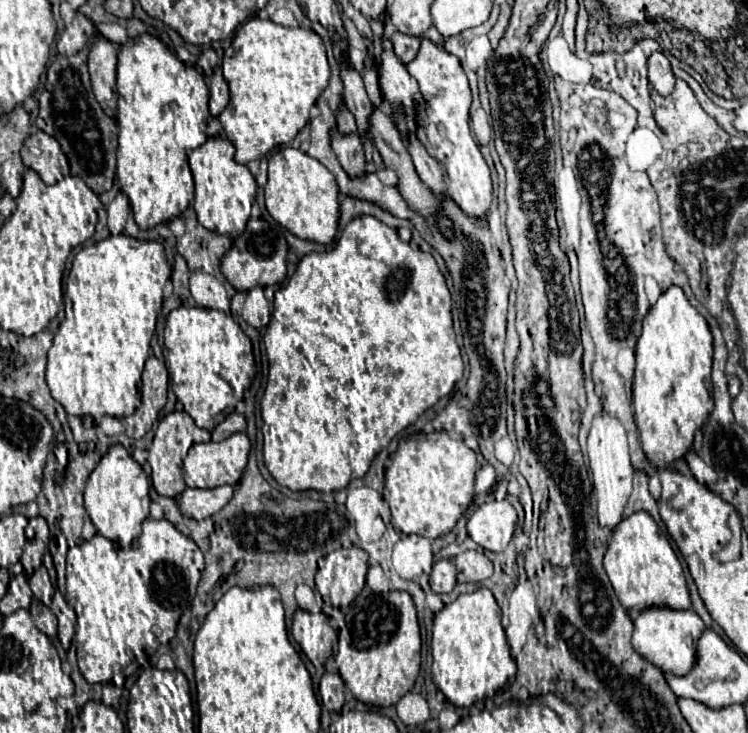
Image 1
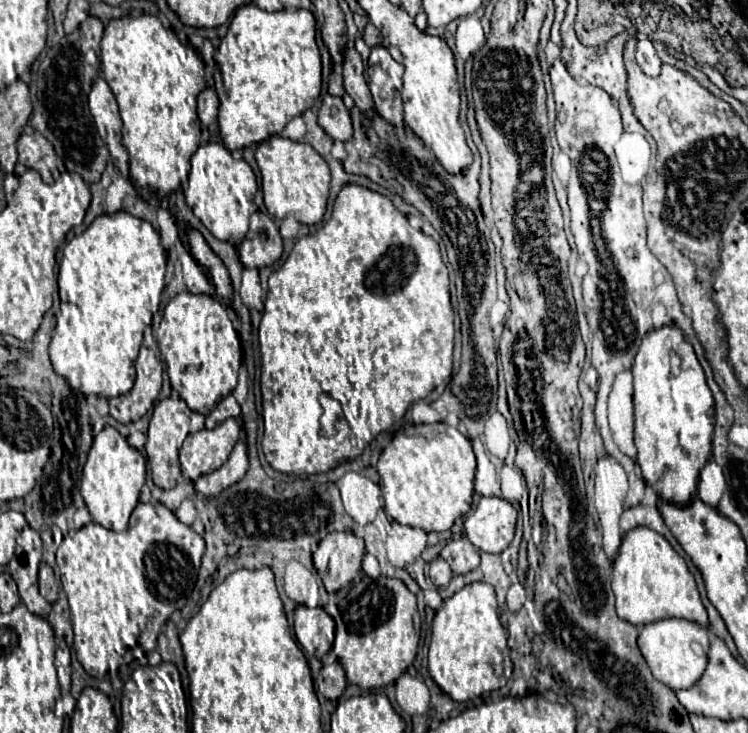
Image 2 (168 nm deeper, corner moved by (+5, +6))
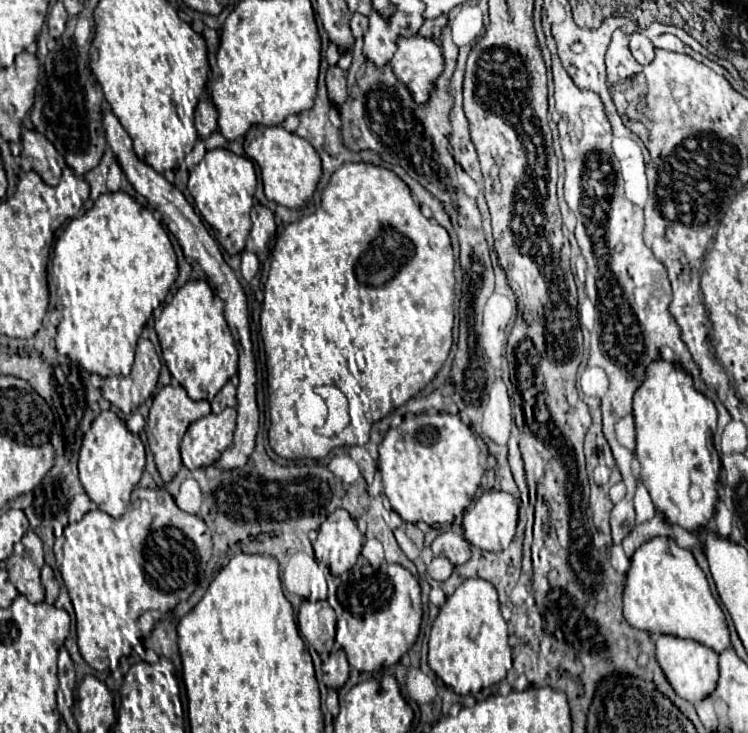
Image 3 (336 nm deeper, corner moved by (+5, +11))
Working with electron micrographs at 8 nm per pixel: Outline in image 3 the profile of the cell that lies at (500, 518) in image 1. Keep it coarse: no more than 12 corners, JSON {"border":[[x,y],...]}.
{"border":[[485,492],[465,512],[465,540],[505,550],[517,500]]}

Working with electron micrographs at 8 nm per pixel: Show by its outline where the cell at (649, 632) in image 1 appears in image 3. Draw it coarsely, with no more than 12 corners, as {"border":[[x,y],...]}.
{"border":[[659,636],[657,662],[681,698],[713,694],[719,656],[695,640]]}

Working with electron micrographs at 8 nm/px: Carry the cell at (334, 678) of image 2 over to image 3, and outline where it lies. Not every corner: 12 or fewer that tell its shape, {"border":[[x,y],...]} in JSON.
{"border":[[343,650],[323,662],[323,682],[341,688],[349,678],[349,662]]}

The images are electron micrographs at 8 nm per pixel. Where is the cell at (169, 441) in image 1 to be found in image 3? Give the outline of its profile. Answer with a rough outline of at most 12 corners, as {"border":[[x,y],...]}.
{"border":[[179,384],[163,386],[147,418],[147,444],[165,482],[183,466],[191,422],[211,412]]}

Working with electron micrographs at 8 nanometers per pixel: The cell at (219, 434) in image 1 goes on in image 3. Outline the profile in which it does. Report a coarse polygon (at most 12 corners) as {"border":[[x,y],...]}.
{"border":[[227,382],[211,400],[213,414],[235,408],[235,386]]}

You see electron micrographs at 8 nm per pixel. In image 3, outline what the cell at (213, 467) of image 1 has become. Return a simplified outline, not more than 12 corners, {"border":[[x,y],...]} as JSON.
{"border":[[235,408],[199,418],[181,440],[191,472],[215,464],[233,440]]}

